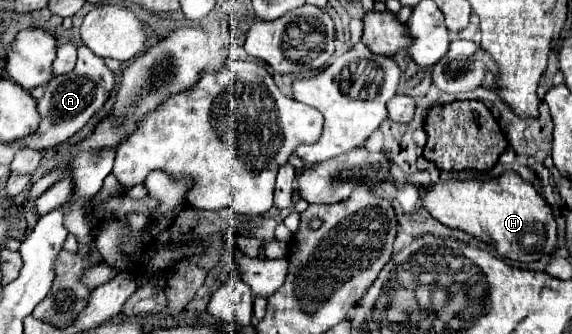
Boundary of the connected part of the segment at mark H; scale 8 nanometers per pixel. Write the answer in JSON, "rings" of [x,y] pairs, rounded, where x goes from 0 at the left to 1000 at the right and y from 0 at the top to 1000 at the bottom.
{"rings":[[[881,515],[850,545],[766,545],[745,563],[741,623],[776,677],[811,689],[853,725],[878,772],[937,784],[972,749],[972,659],[944,569],[902,515]]]}

